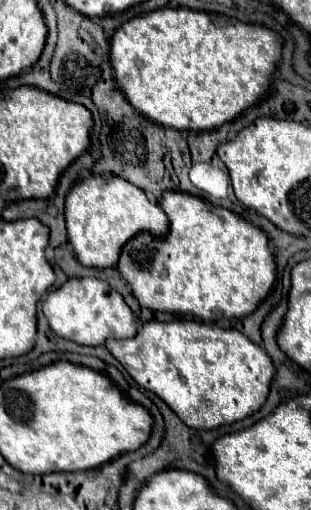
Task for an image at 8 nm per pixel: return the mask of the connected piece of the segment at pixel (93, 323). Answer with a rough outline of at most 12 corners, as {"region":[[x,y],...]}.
{"region":[[68,279],[42,305],[50,329],[80,345],[136,333],[102,279]]}

